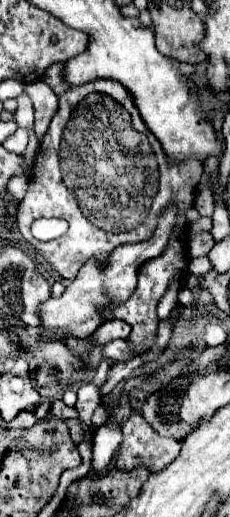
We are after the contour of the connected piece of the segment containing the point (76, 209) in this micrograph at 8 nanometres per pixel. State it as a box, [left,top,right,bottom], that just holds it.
[17,79,203,279]

